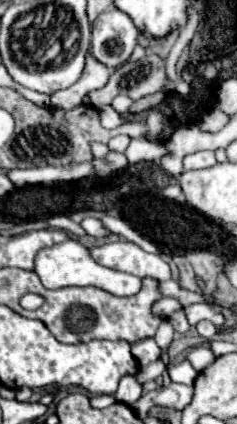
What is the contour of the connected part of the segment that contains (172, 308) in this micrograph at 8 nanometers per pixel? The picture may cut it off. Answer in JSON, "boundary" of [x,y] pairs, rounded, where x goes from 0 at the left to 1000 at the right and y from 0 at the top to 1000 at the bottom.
{"boundary":[[[684,700],[684,705],[667,705],[667,715],[650,715],[650,724],[641,724],[650,743],[667,738],[667,743],[692,748],[692,752],[717,752],[717,743],[743,738],[743,733],[759,733],[759,729],[768,729],[768,715],[759,715],[751,705],[734,705],[734,700]]]}

